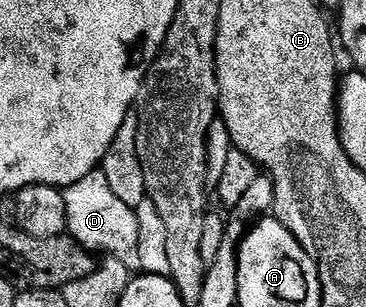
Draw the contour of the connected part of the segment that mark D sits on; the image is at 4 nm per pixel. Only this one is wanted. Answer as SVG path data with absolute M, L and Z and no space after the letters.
M92 172L74 182L64 191L66 213L68 214L67 232L88 250L107 253L118 258L130 273L140 271L138 253L138 217L135 208L126 205L111 192L103 173Z

